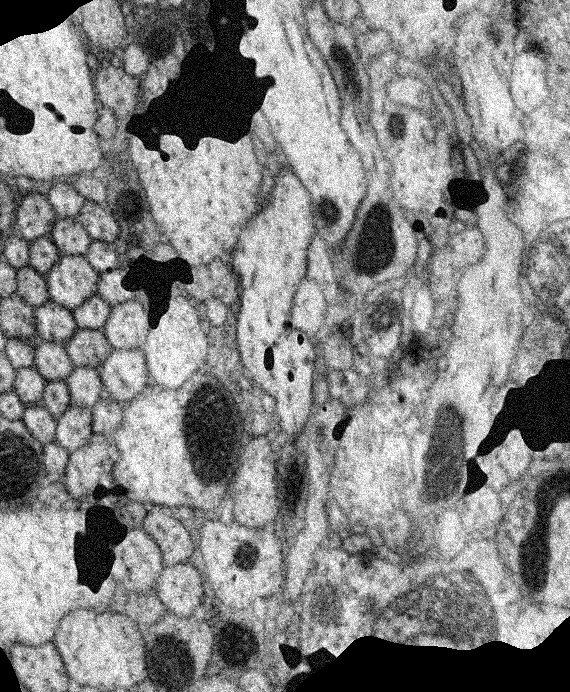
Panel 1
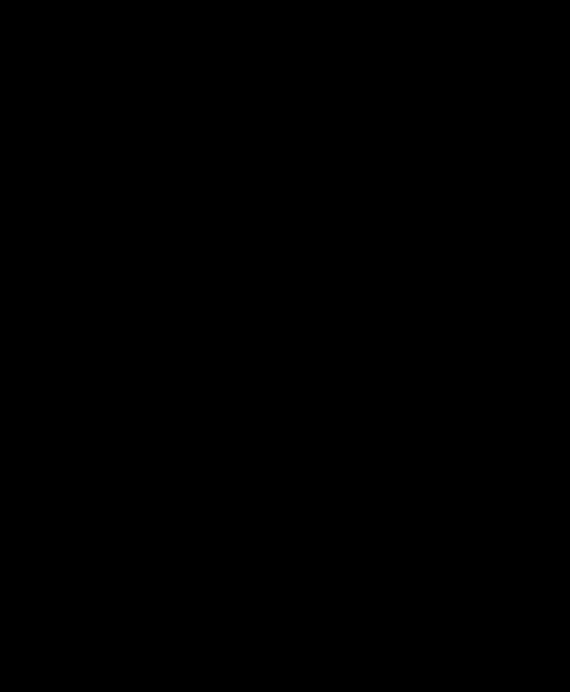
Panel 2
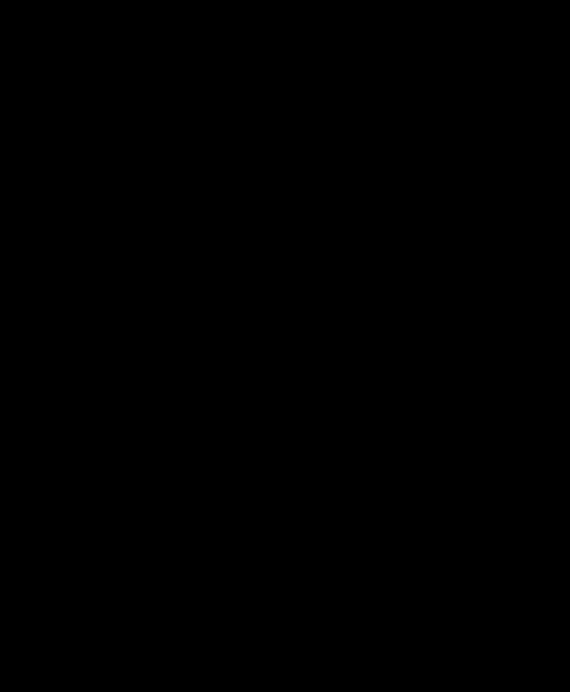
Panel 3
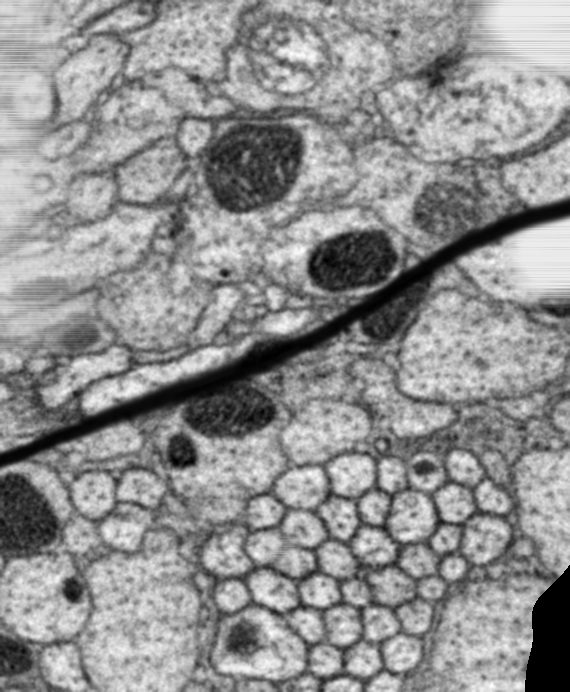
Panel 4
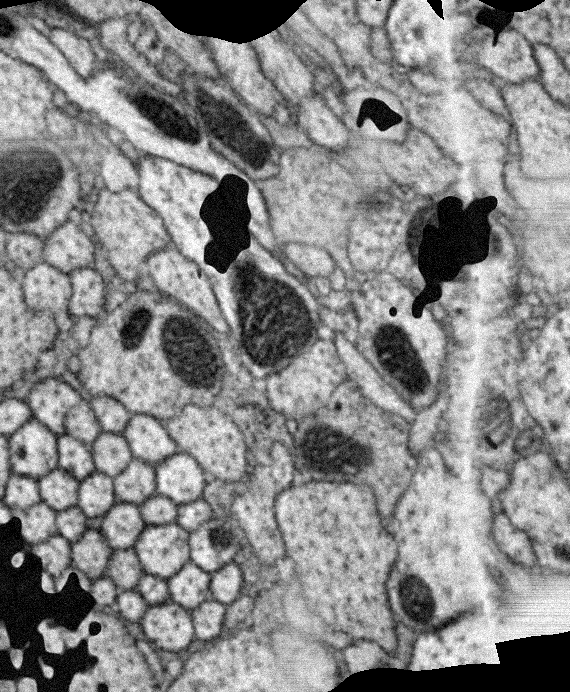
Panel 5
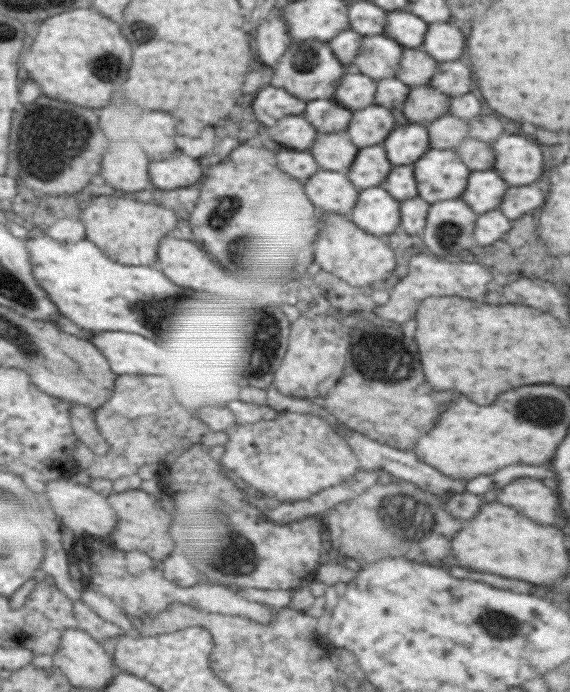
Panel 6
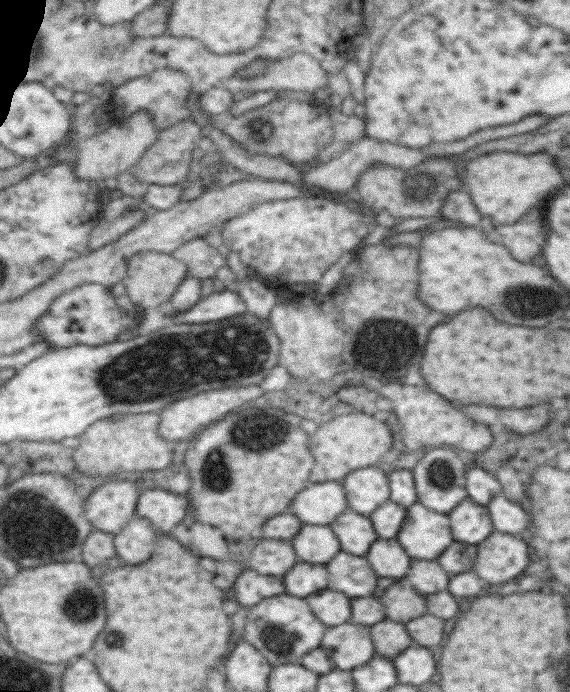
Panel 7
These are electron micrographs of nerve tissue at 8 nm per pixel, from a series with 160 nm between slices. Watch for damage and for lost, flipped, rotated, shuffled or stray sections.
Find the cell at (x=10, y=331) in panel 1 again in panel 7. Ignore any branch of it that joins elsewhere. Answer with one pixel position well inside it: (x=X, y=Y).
(x=403, y=603)

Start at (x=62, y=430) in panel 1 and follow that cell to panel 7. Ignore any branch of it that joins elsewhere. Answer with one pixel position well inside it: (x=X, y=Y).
(x=272, y=558)

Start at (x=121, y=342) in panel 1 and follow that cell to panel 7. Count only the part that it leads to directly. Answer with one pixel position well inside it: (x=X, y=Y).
(x=367, y=489)

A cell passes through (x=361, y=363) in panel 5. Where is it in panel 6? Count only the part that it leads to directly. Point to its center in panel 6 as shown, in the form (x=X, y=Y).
(x=404, y=464)

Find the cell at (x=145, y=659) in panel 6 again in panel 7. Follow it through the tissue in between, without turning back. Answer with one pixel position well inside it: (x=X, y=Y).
(x=228, y=16)

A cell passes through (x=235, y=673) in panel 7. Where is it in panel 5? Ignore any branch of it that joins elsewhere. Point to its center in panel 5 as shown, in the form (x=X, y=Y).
(x=7, y=418)

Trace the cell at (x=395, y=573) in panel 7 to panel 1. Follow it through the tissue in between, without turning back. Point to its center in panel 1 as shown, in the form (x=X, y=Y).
(x=55, y=323)

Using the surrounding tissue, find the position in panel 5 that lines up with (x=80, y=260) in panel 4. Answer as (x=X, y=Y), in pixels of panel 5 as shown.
(x=308, y=118)

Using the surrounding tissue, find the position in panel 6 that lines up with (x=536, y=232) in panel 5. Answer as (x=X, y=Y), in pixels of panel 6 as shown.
(x=251, y=617)

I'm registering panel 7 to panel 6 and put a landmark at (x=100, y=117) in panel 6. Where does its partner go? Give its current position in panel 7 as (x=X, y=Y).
(x=77, y=555)

